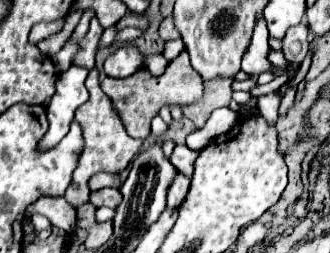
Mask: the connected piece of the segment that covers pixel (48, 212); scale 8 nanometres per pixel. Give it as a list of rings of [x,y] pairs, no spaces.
[[[39,196],[39,200],[29,204],[29,208],[25,210],[25,224],[31,224],[33,214],[43,214],[51,220],[53,226],[67,232],[71,232],[76,225],[75,208],[57,196]]]

